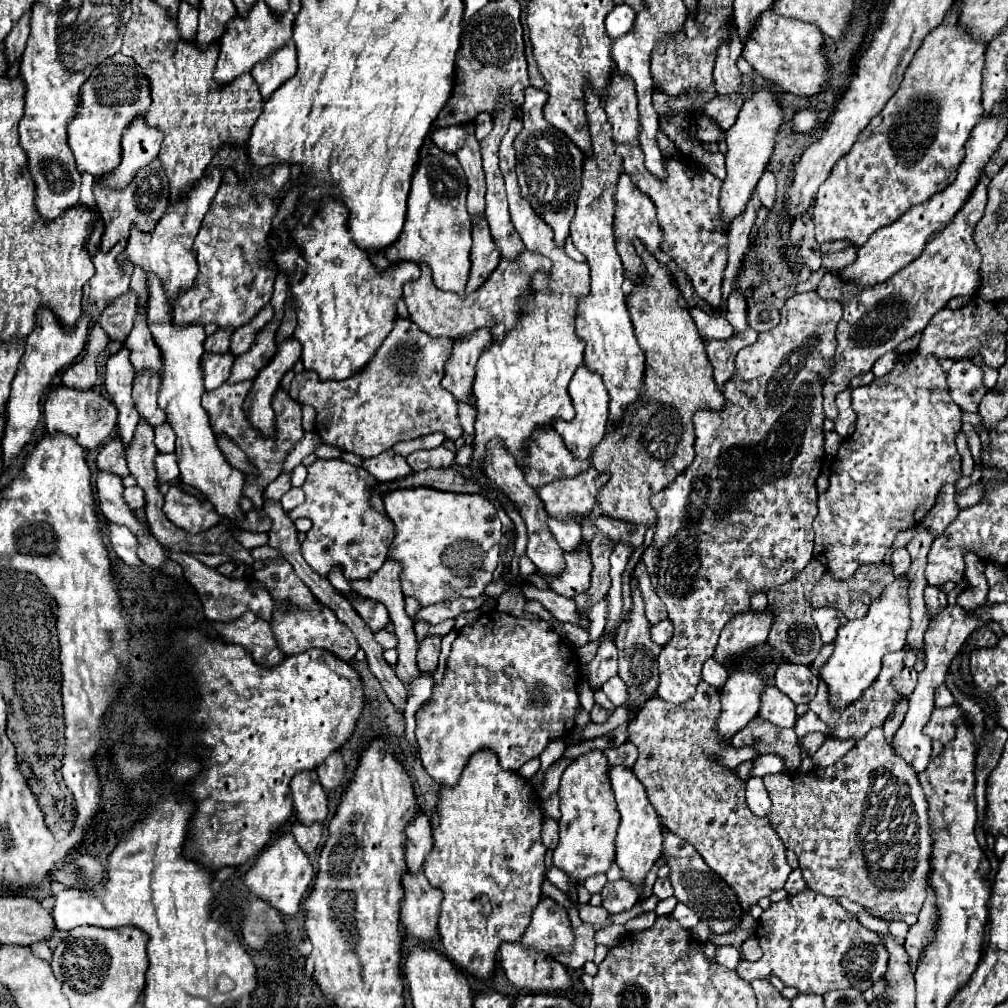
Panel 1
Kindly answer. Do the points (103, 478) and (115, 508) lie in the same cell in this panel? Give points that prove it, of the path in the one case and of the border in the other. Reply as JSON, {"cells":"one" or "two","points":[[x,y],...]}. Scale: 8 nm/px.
{"cells":"one","points":[[118,506]]}

